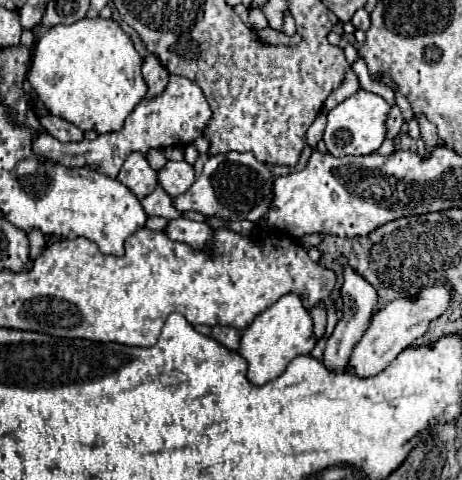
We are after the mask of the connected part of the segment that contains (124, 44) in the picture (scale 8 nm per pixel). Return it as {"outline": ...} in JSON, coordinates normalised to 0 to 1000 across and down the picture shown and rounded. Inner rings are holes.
{"outline":[[[177,38],[152,54],[143,50],[117,54],[82,83],[61,167],[78,188],[82,204],[108,229],[108,238],[156,254],[182,275],[203,271],[212,279],[238,279],[264,271],[273,242],[320,192],[320,175],[307,163],[303,146],[307,146],[307,117],[290,100],[286,79],[264,63],[264,54],[251,42]]]}

